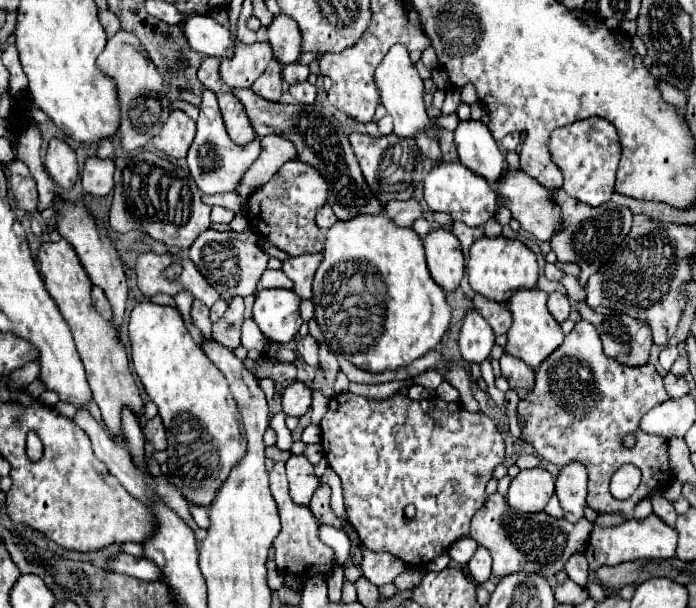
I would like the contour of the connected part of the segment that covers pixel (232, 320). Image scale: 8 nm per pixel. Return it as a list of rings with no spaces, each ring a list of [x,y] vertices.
[[[233,299],[217,323],[213,323],[213,339],[227,349],[241,345],[241,323],[243,323],[243,299]]]

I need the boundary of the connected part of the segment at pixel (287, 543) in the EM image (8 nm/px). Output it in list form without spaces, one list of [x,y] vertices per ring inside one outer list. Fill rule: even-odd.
[[[279,461],[275,463],[273,471],[269,471],[269,481],[271,481],[271,495],[277,503],[279,509],[279,519],[281,519],[281,533],[275,537],[273,547],[275,547],[275,563],[279,571],[291,573],[299,579],[307,579],[313,575],[323,575],[327,577],[331,567],[335,565],[335,555],[333,549],[327,547],[319,537],[317,537],[317,519],[307,507],[299,507],[291,501],[289,497],[289,483],[285,477],[285,463]]]

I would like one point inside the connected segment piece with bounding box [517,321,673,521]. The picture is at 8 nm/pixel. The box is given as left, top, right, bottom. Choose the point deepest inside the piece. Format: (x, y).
(583, 403)

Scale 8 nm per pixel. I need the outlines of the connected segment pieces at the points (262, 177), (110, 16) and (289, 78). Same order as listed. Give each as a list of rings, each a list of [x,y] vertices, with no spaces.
[[[267,135],[261,139],[261,155],[251,165],[251,169],[245,173],[241,187],[237,187],[237,195],[249,197],[253,191],[257,191],[261,185],[265,185],[287,159],[295,159],[297,149],[295,145],[281,137],[281,135]]]
[[[105,9],[105,11],[99,11],[99,19],[101,19],[101,25],[103,25],[103,29],[107,31],[107,35],[111,37],[121,25],[119,25],[119,19],[117,19],[117,15],[113,13],[113,11],[109,11],[109,9]]]
[[[293,63],[293,65],[285,65],[283,67],[283,79],[287,81],[287,85],[295,85],[295,83],[307,81],[307,77],[309,77],[309,67],[307,65]]]

